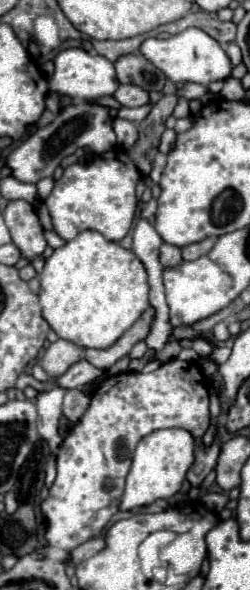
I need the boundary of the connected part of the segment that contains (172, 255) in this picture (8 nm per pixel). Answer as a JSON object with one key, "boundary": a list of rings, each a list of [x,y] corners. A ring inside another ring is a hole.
{"boundary":[[[164,243],[162,247],[160,247],[160,263],[166,267],[166,269],[170,269],[170,267],[178,267],[178,265],[182,265],[182,251],[178,249],[178,247],[174,247],[174,245],[168,245],[168,243]]]}

